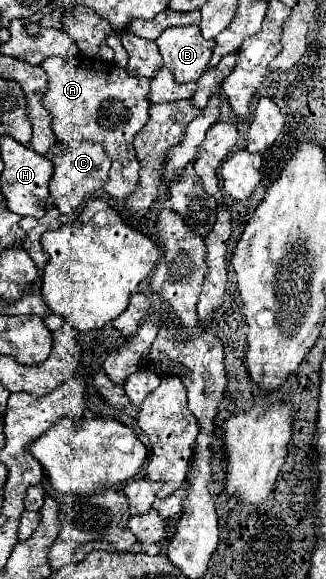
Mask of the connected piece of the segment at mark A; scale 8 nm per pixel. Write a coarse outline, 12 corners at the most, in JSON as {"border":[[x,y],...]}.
{"border":[[96,58],[42,62],[58,140],[102,142],[106,194],[138,186],[150,78]]}

